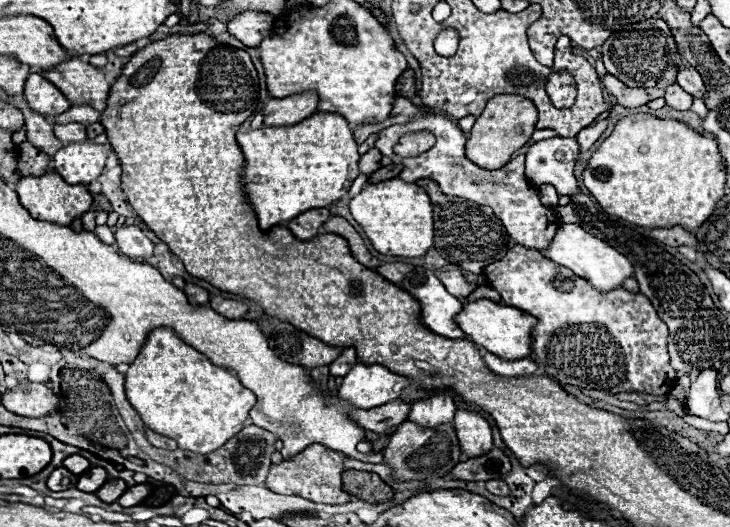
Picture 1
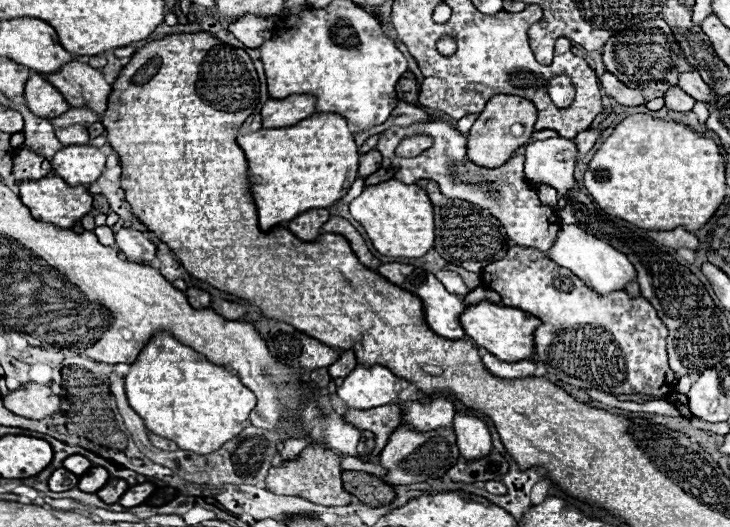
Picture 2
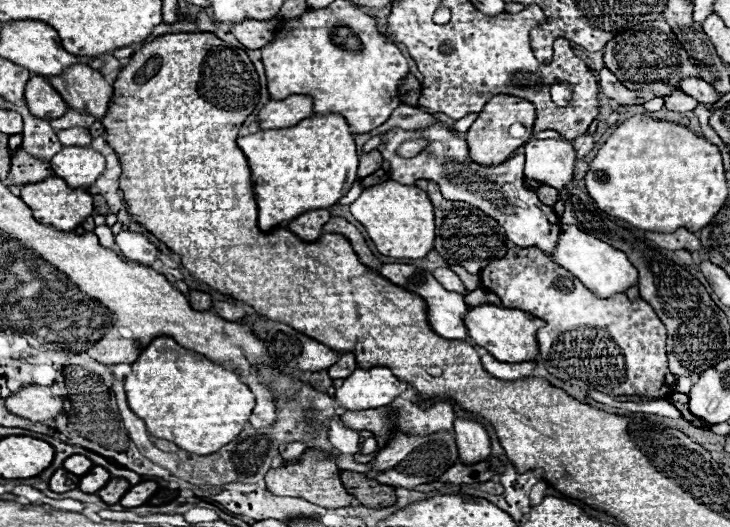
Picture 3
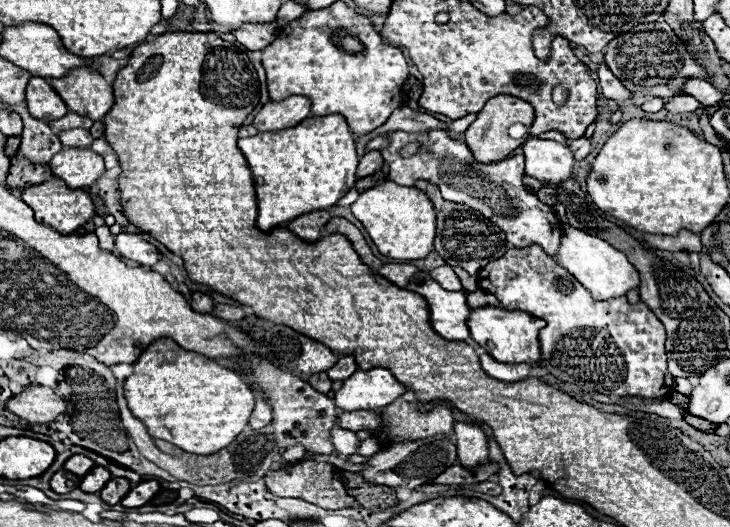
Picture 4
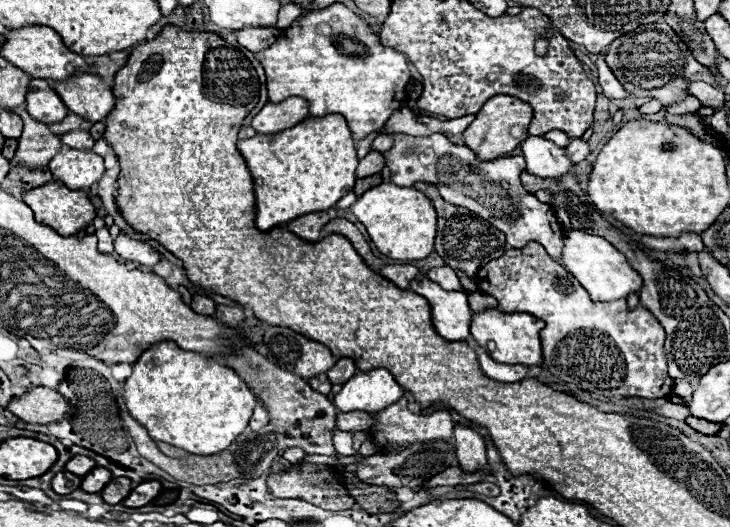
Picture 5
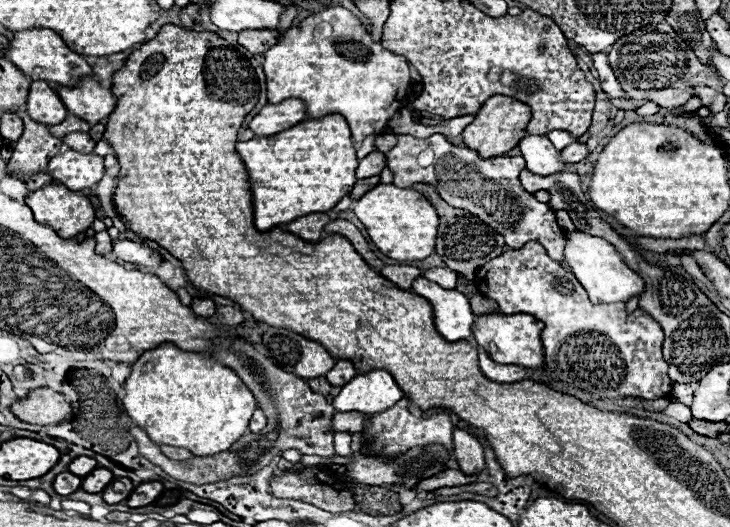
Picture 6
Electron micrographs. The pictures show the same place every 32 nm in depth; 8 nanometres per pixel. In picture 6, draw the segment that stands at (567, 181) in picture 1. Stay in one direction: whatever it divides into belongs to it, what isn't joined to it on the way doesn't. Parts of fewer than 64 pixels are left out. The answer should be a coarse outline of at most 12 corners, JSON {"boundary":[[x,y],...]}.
{"boundary":[[526,136],[520,150],[538,176],[564,172],[560,150],[546,136]]}

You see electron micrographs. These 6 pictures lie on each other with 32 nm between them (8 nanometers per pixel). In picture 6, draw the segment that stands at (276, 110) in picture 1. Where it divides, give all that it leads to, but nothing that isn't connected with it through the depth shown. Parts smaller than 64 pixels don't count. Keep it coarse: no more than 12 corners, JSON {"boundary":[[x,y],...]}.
{"boundary":[[300,98],[266,104],[250,122],[272,136],[306,120]]}

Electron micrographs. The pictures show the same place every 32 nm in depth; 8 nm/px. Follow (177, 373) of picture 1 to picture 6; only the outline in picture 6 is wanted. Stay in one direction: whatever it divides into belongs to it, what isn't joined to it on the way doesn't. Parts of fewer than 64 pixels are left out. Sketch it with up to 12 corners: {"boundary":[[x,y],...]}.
{"boundary":[[166,342],[124,382],[152,442],[228,450],[256,398],[214,358]]}

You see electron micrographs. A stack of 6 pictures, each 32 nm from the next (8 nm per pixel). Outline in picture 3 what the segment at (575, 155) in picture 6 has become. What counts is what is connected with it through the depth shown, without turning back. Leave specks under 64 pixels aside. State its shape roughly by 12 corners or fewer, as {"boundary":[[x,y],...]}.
{"boundary":[[594,134],[574,138],[578,158],[584,158],[594,146]]}

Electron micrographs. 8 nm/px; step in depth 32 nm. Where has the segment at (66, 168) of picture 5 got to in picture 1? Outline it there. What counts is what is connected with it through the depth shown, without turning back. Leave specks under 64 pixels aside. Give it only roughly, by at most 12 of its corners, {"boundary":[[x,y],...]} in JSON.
{"boundary":[[72,142],[52,166],[68,184],[90,184],[110,144]]}

